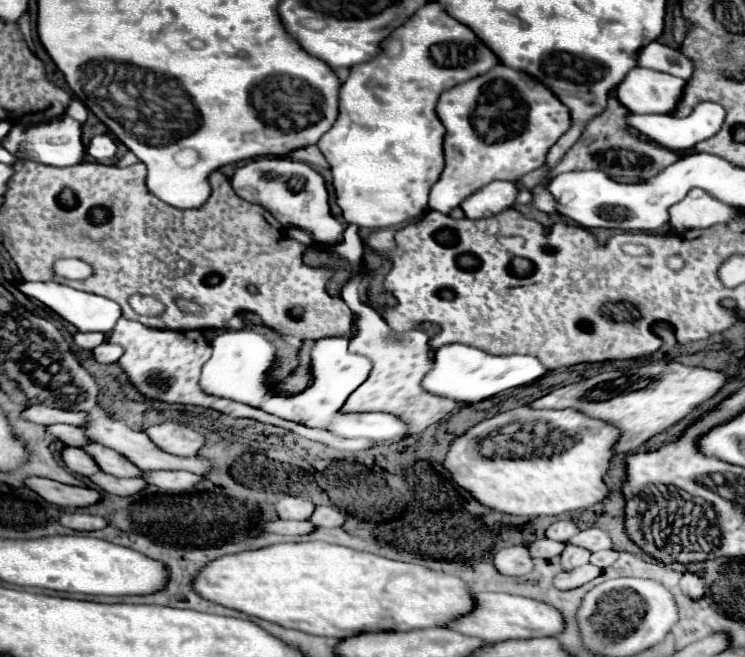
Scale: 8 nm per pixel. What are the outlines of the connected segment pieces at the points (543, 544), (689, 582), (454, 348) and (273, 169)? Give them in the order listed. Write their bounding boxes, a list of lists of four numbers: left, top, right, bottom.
[[528,539,564,557],[680,571,706,599],[422,343,548,405],[232,159,342,243]]

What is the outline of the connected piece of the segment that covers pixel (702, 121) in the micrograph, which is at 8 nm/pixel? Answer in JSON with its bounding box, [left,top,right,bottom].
[626,103,726,151]

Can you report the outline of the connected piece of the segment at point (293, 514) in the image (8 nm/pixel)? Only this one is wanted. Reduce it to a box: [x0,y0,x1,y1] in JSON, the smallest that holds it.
[276,497,314,521]

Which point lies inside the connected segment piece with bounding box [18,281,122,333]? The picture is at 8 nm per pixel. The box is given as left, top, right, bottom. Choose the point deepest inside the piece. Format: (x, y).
(87, 312)

